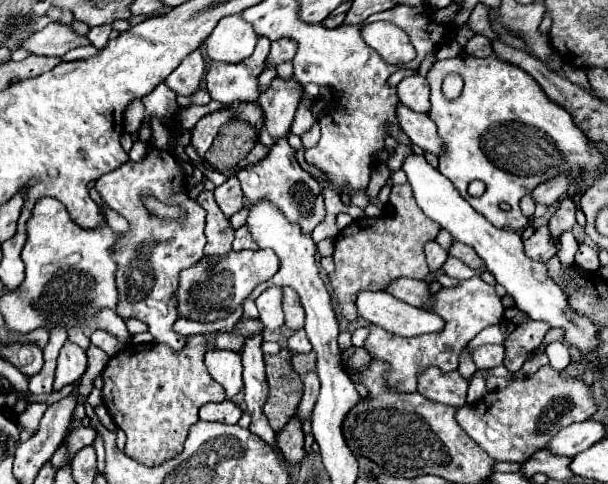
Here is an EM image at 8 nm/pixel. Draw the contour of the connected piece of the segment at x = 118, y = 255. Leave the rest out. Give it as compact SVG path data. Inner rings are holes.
M149 140L149 148L153 150L147 150L141 162L129 160L111 174L101 176L95 188L101 194L101 198L129 222L129 232L125 232L119 238L119 244L115 244L113 250L113 258L117 264L115 282L119 294L115 312L121 318L143 320L149 326L149 332L155 336L155 342L167 344L177 352L185 346L185 338L171 330L173 322L179 318L175 310L175 286L179 284L179 272L203 258L205 246L203 230L207 212L203 210L203 206L199 206L197 200L191 200L187 196L187 190L181 184L183 182L181 168L165 168L167 166L165 160L169 154L157 150L153 146L153 140ZM147 196L153 196L155 200L167 206L181 206L185 210L185 224L181 224L179 220L161 220L153 216L143 204L143 198Z

